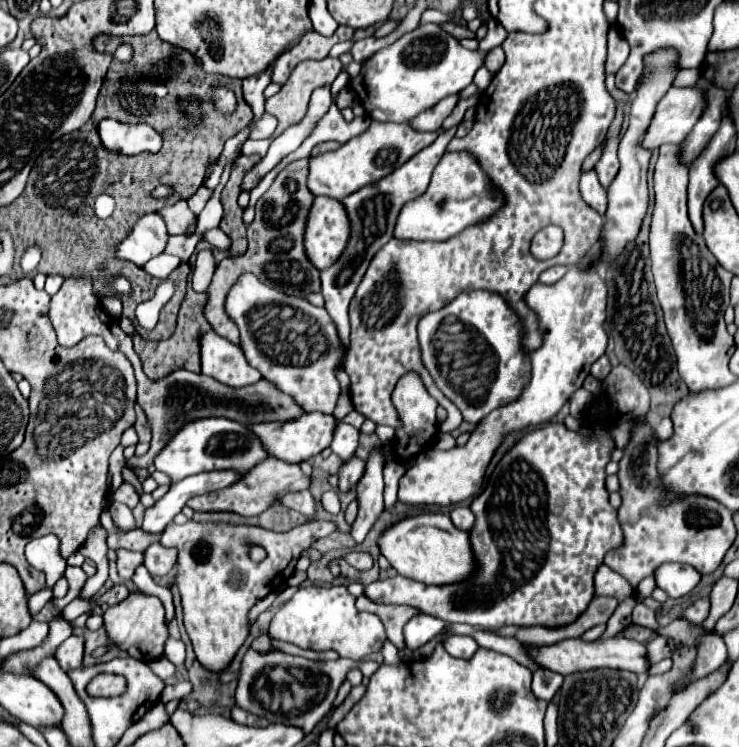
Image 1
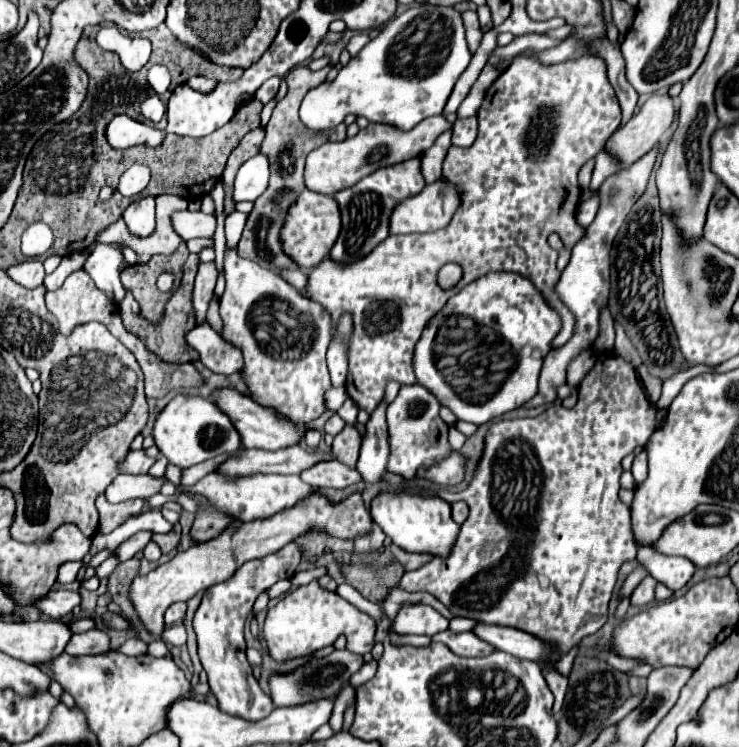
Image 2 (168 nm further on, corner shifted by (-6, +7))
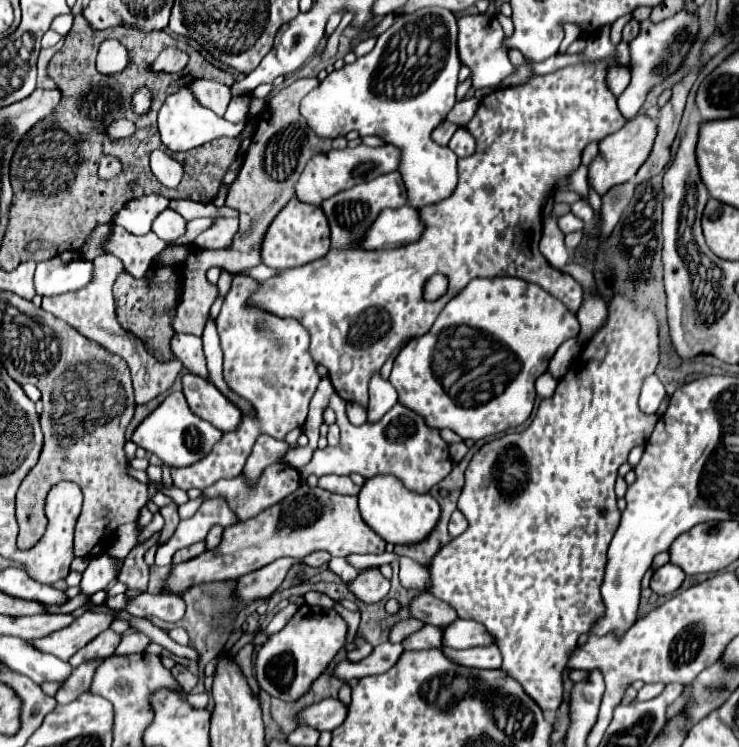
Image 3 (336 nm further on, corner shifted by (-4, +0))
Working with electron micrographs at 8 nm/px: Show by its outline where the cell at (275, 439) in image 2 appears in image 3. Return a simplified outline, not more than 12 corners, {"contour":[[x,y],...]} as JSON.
{"contour":[[185,373],[187,405],[221,431],[241,411],[211,381]]}

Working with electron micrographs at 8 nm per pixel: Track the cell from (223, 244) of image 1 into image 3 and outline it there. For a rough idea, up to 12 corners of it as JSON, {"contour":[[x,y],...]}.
{"contour":[[173,209],[153,221],[151,231],[169,243],[185,231],[185,221]]}

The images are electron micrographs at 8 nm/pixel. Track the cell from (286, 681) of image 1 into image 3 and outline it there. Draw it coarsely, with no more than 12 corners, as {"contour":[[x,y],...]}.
{"contour":[[381,643],[359,663],[341,661],[341,681],[385,673],[403,655],[401,643]]}

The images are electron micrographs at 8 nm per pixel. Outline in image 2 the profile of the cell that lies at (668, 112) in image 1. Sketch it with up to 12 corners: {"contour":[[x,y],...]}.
{"contour":[[653,94],[605,148],[637,162],[675,120],[669,94]]}

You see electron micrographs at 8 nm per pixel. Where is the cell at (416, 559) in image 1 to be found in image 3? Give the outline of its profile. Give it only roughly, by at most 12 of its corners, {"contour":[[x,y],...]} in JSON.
{"contour":[[395,475],[359,493],[361,517],[387,543],[417,543],[439,503]]}

